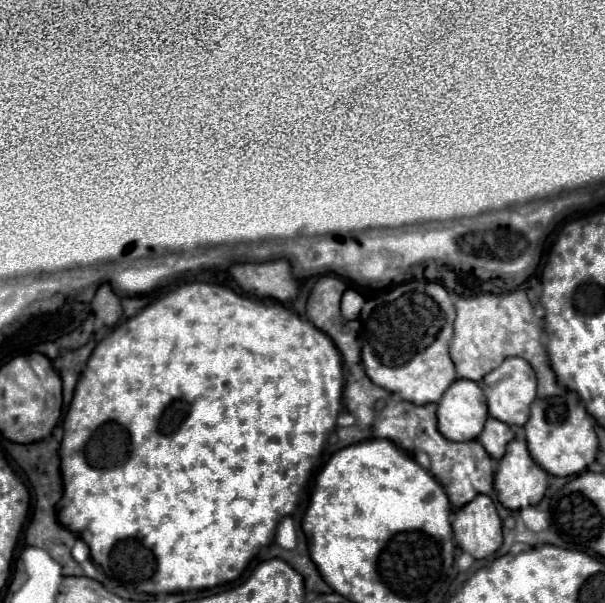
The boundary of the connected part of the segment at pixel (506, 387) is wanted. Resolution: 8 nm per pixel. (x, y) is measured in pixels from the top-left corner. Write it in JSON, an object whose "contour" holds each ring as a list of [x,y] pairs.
{"contour":[[[505,358],[501,366],[491,370],[483,380],[481,388],[487,396],[489,416],[509,424],[509,426],[523,426],[529,418],[529,406],[537,394],[537,378],[531,364],[523,358]]]}

